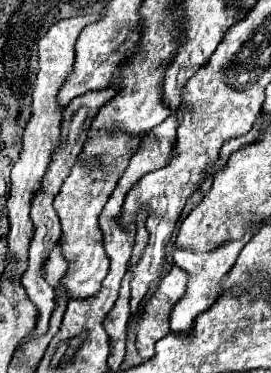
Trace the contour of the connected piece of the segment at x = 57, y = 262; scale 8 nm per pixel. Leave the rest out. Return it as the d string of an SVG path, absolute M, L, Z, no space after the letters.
M56 245L52 249L52 253L50 253L50 257L44 263L44 279L50 283L52 289L56 289L60 277L66 273L66 269L68 269L68 263L66 263L66 259L62 255L60 245Z

